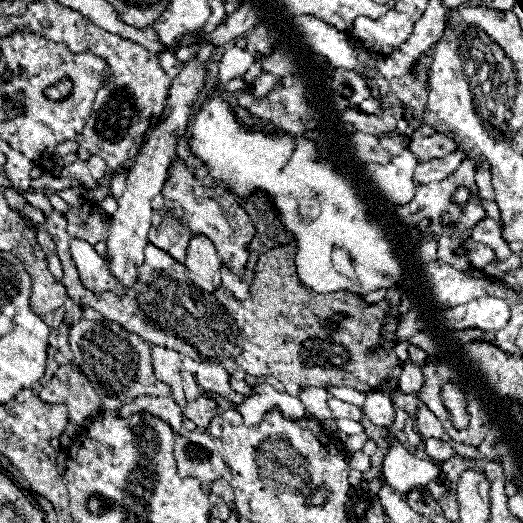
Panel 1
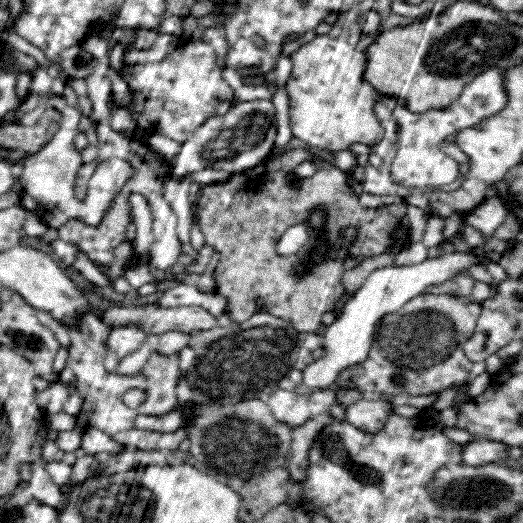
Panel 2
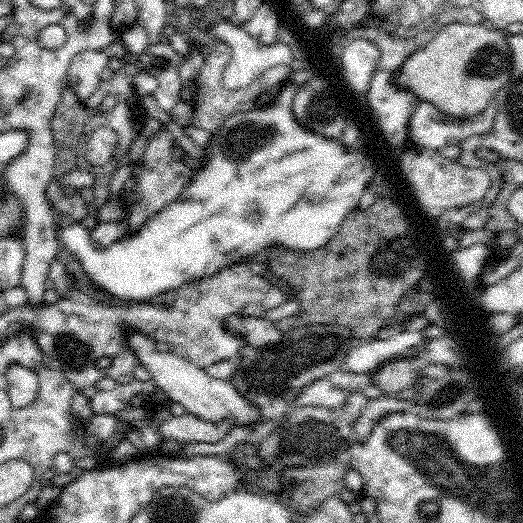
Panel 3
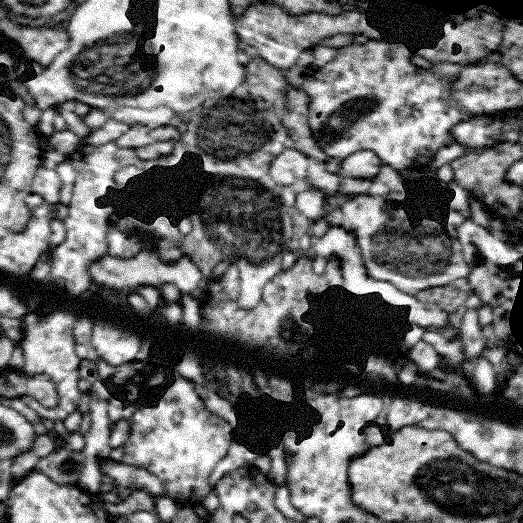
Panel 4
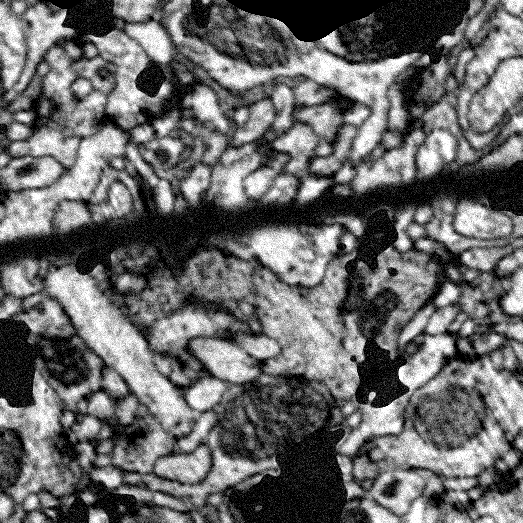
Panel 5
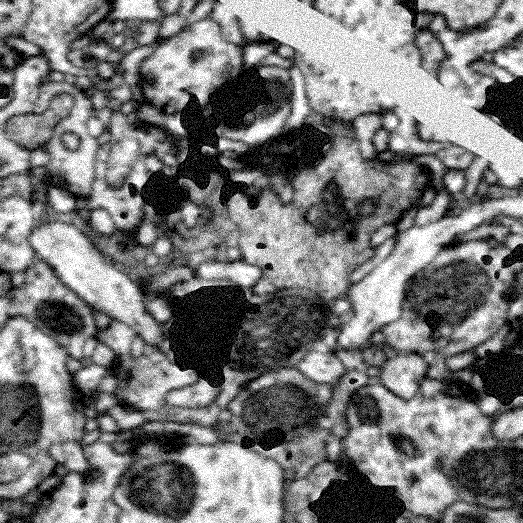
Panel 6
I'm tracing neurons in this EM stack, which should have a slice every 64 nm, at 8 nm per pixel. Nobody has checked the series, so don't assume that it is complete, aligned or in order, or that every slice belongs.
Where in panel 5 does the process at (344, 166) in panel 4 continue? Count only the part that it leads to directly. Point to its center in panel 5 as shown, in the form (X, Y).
(397, 490)

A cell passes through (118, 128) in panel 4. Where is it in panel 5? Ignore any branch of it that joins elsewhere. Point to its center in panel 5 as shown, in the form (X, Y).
(110, 478)

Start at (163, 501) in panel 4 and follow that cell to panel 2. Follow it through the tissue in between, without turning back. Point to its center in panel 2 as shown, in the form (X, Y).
(172, 25)

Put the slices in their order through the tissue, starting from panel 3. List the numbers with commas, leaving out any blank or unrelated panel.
3, 1, 5, 6, 2, 4

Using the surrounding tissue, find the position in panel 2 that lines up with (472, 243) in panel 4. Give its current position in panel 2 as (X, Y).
(476, 345)

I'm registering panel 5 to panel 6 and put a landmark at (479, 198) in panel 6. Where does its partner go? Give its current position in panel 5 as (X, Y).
(491, 311)

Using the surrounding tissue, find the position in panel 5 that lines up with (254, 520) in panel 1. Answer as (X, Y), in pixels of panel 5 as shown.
(483, 471)

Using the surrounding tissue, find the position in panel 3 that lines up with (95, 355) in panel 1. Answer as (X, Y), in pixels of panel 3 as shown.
(292, 453)

